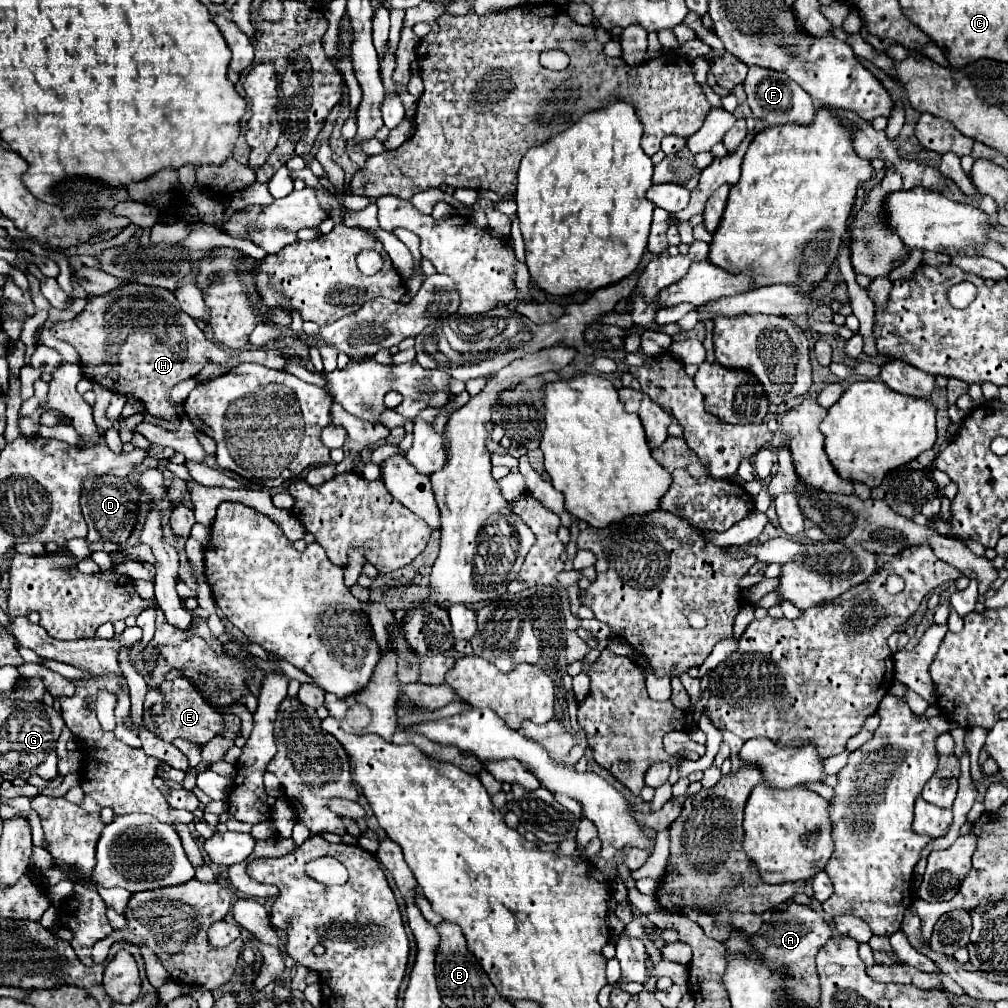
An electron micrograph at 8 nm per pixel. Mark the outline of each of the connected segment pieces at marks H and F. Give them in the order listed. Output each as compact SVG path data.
M128 284L104 296L88 294L86 308L74 320L56 324L52 332L58 340L76 348L80 368L88 380L110 392L140 400L148 414L168 422L180 418L176 412L176 400L170 396L172 386L194 378L204 364L214 362L234 368L242 362L258 362L268 368L284 370L288 362L276 350L224 350L216 346L178 306L172 292L144 284Z
M752 66L744 80L744 90L748 94L748 106L752 108L754 116L766 120L770 126L782 126L786 122L808 126L810 122L814 122L816 108L810 94L806 94L796 82L790 82L784 74Z

